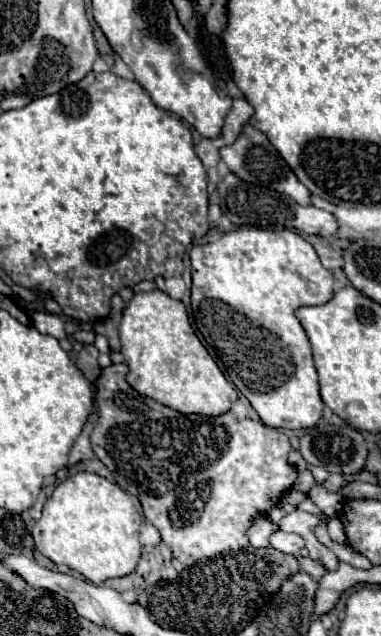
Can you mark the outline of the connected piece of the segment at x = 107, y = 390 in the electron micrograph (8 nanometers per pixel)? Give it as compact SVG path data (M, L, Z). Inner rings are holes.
M112 364L98 376L100 420L90 436L92 446L96 446L92 448L94 454L112 472L116 484L124 492L138 496L146 520L158 528L162 542L184 566L246 548L246 532L252 526L252 516L268 514L272 508L276 508L298 476L296 468L288 464L288 452L292 448L290 438L282 430L270 428L260 420L236 420L230 412L214 418L180 414L164 404L154 402L152 398L138 394L126 382L126 374L126 364ZM192 510L196 510L196 520L184 520L192 514Z

